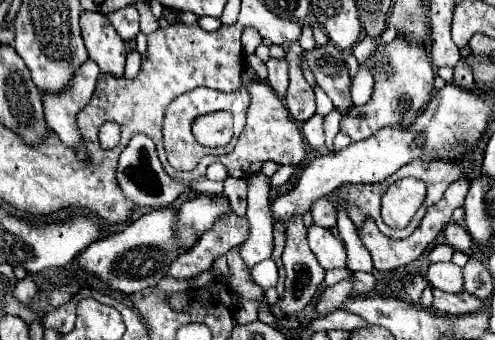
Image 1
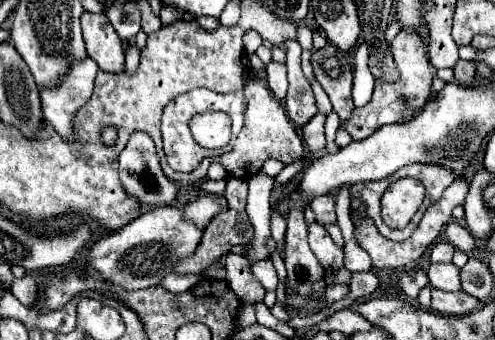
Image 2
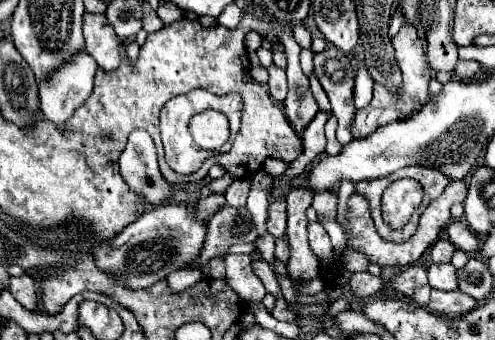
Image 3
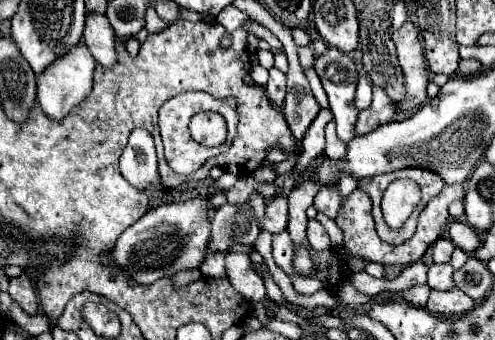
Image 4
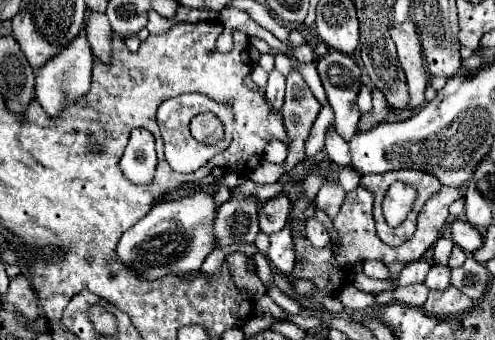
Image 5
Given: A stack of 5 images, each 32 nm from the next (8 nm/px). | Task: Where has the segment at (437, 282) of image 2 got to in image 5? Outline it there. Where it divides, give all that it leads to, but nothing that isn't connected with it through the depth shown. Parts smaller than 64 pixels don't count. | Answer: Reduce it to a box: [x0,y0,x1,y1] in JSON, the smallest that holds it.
[426,264,450,290]

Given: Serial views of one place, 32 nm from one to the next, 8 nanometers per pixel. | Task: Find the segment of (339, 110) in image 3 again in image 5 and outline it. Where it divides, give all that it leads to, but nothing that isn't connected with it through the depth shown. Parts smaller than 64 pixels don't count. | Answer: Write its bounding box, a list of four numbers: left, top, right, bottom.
[316,50,360,142]

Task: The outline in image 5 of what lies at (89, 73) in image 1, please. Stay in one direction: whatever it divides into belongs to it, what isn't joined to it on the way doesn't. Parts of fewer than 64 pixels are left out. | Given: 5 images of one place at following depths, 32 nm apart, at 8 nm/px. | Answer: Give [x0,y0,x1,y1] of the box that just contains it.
[36,30,92,118]

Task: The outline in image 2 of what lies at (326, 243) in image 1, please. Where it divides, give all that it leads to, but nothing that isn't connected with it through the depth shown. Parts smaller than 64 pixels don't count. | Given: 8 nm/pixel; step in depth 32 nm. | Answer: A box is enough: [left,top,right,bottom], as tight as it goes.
[308,224,344,270]

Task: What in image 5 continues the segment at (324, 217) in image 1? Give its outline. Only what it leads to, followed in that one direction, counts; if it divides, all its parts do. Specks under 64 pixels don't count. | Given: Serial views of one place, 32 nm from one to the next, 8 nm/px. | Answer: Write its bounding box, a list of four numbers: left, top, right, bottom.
[314,180,346,218]

